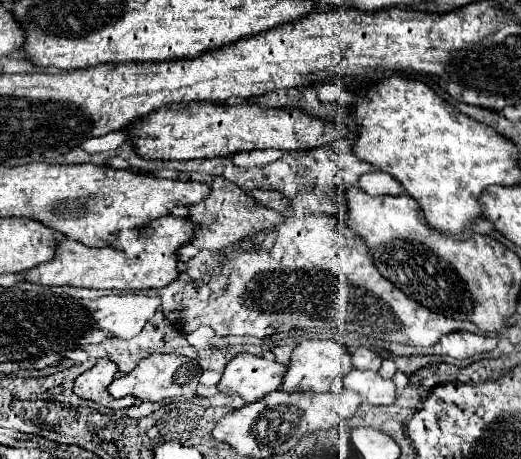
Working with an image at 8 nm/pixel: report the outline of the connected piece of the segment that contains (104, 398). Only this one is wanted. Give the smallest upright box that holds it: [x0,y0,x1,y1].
[74,359,134,409]

